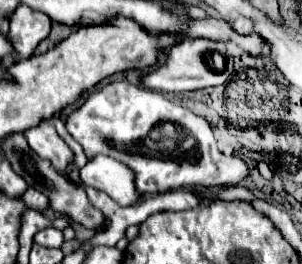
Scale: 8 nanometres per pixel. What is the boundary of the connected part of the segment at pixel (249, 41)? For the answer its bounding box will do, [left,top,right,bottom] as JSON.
[230,25,270,57]

